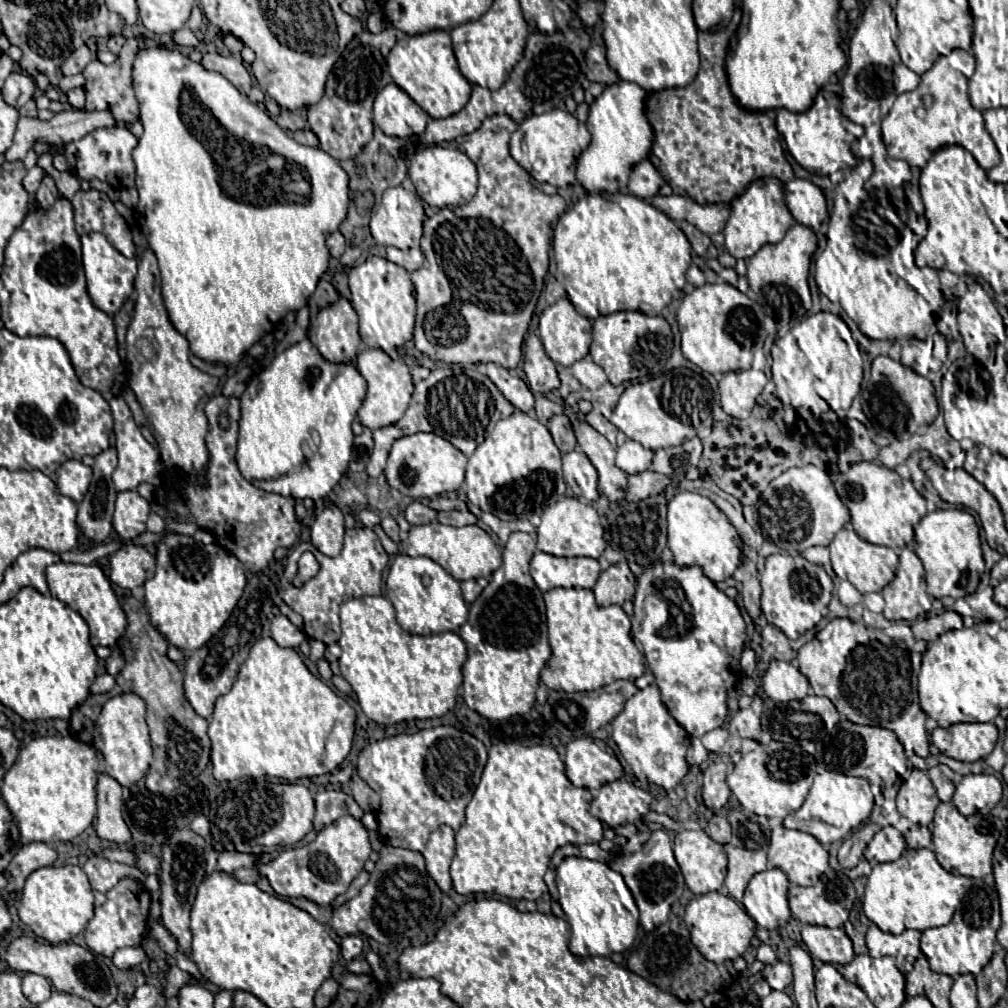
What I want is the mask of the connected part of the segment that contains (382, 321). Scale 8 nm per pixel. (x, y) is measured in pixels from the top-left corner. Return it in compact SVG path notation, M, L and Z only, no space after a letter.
M369 256L365 264L349 272L351 304L359 316L361 340L371 348L391 352L413 338L415 324L415 288L409 272L381 256Z

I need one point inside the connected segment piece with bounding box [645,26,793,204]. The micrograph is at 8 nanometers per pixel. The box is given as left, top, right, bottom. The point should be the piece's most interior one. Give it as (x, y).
(709, 148)

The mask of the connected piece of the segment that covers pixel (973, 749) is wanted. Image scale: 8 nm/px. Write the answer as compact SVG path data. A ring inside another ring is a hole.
M991 722L953 724L949 728L935 728L931 732L931 742L949 758L975 762L979 758L985 758L993 750L997 742L997 728Z

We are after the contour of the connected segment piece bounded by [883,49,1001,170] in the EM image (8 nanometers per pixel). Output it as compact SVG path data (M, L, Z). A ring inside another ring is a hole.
M955 49L949 55L939 56L937 62L933 64L931 70L927 70L921 78L921 84L913 90L913 92L905 92L899 94L891 112L885 116L883 120L883 142L887 146L889 156L893 158L901 158L905 162L909 162L911 166L919 166L925 168L927 160L931 158L931 154L947 144L959 144L963 148L967 148L973 158L977 160L977 164L983 170L989 170L993 166L997 166L1001 162L1001 154L997 152L997 146L993 144L993 138L989 136L983 116L979 110L975 110L969 102L968 96L968 80L975 72L975 58L970 51Z

